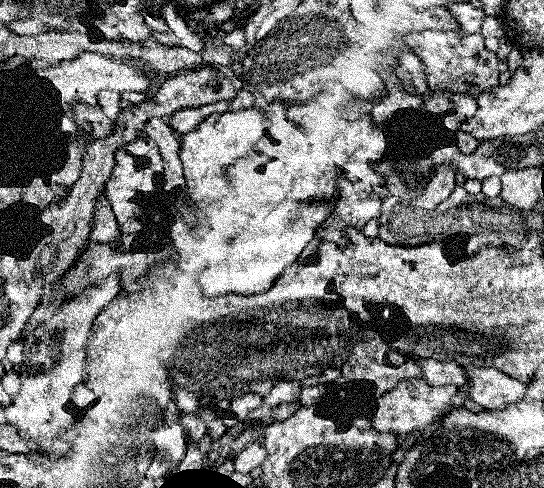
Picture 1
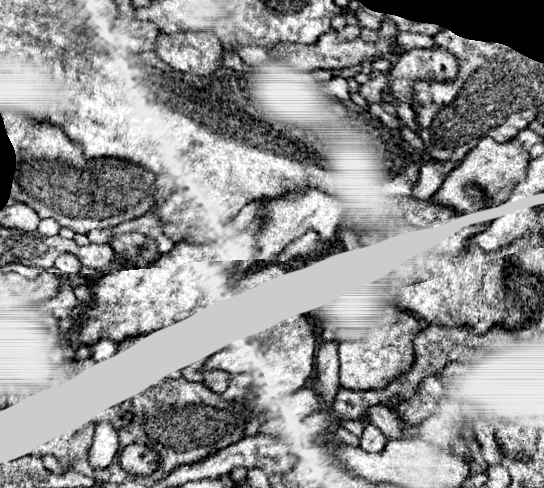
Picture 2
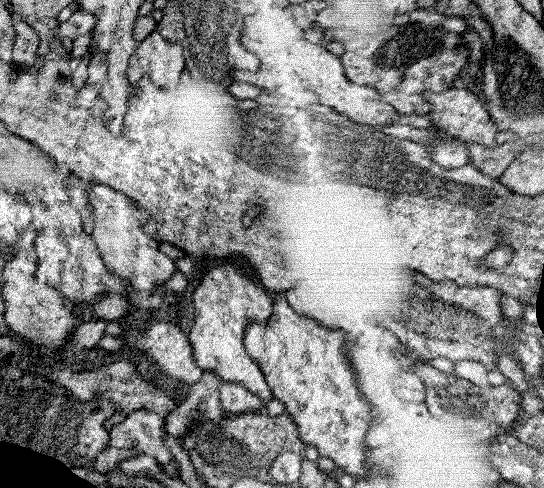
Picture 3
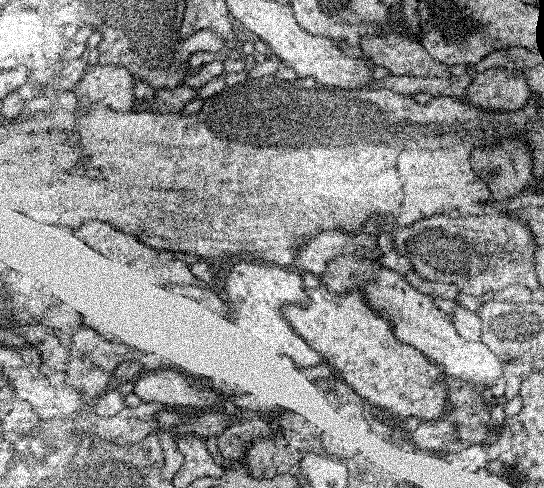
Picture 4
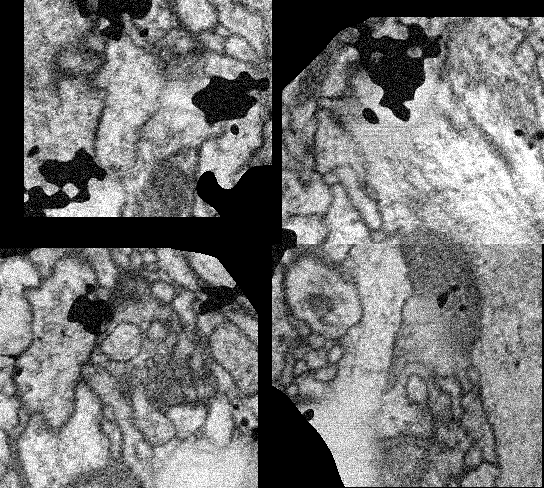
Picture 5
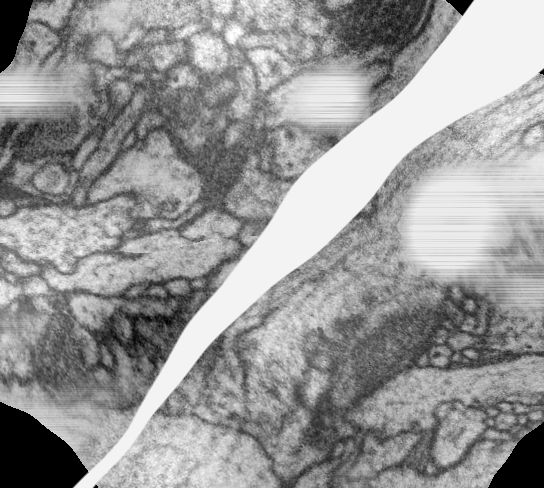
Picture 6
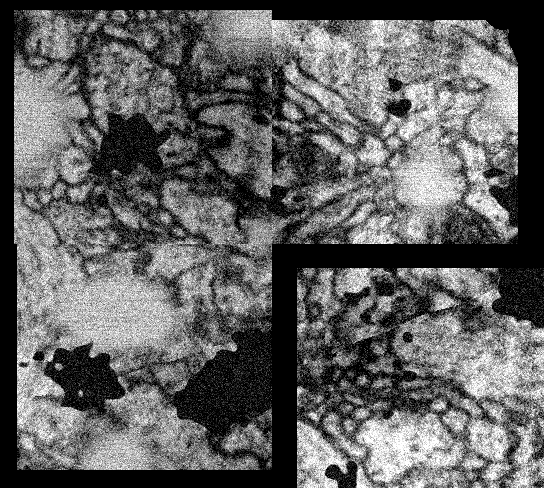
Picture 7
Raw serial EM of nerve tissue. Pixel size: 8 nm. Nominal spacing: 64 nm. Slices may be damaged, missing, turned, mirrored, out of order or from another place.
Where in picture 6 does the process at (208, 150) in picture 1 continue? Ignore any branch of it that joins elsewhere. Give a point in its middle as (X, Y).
(168, 186)

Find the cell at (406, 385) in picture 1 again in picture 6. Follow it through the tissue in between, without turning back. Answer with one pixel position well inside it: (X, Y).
(375, 454)

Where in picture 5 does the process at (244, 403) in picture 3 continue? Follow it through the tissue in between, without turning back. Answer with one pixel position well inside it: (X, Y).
(109, 430)

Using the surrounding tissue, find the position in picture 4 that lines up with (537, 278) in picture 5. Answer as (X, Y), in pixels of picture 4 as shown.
(244, 198)

